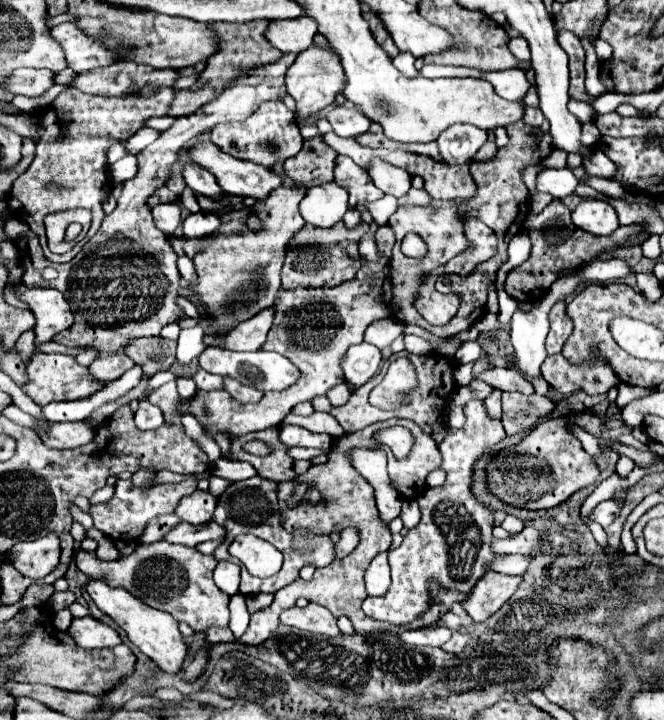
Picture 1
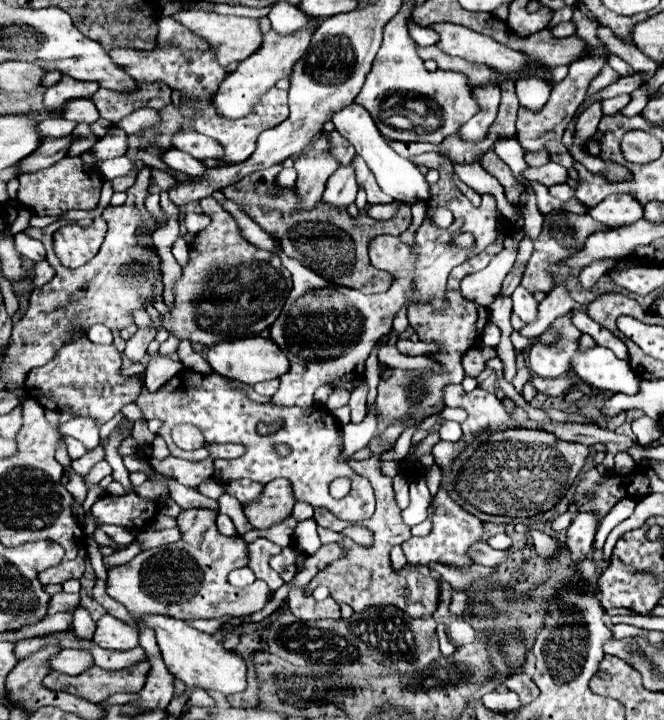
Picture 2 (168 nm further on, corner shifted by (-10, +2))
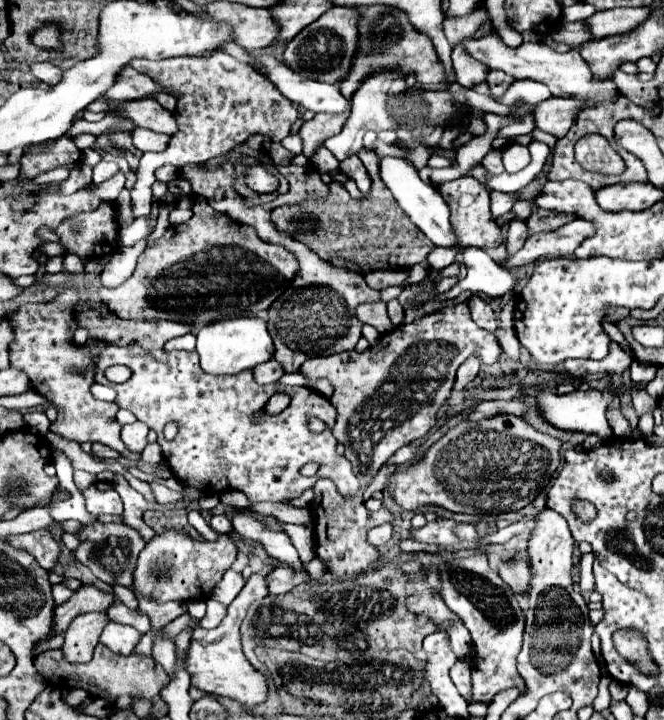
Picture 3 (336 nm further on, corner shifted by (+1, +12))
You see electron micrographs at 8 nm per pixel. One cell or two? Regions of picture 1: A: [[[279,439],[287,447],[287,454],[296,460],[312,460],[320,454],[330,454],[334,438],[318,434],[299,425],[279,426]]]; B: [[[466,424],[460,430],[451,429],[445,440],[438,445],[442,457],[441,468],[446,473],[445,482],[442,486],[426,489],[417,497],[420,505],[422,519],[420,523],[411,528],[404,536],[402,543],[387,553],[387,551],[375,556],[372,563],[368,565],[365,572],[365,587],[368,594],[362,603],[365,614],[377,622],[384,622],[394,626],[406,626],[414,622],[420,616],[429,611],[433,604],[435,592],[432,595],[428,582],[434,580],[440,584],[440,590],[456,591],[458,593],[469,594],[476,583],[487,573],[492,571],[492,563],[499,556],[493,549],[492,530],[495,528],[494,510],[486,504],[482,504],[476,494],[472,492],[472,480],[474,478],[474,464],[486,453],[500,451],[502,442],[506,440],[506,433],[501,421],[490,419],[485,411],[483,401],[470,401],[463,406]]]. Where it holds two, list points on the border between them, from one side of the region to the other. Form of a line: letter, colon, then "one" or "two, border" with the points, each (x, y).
A: two, border (332, 446), (327, 449), (300, 445), (293, 445), (287, 448)
B: two, border (388, 553), (390, 569), (389, 588), (381, 596), (368, 597)

